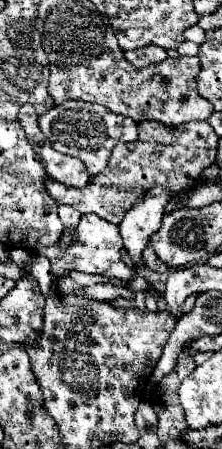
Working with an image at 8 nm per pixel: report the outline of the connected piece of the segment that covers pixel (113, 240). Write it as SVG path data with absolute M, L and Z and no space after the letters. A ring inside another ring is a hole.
M83 214L73 234L73 242L65 250L61 250L61 242L55 242L53 246L37 246L33 250L33 256L49 258L51 272L55 276L65 276L71 270L79 270L79 272L101 274L107 278L117 278L121 282L127 282L133 276L133 272L121 260L121 248L123 248L123 240L119 234L119 226L109 224L103 218L97 218L97 214Z

